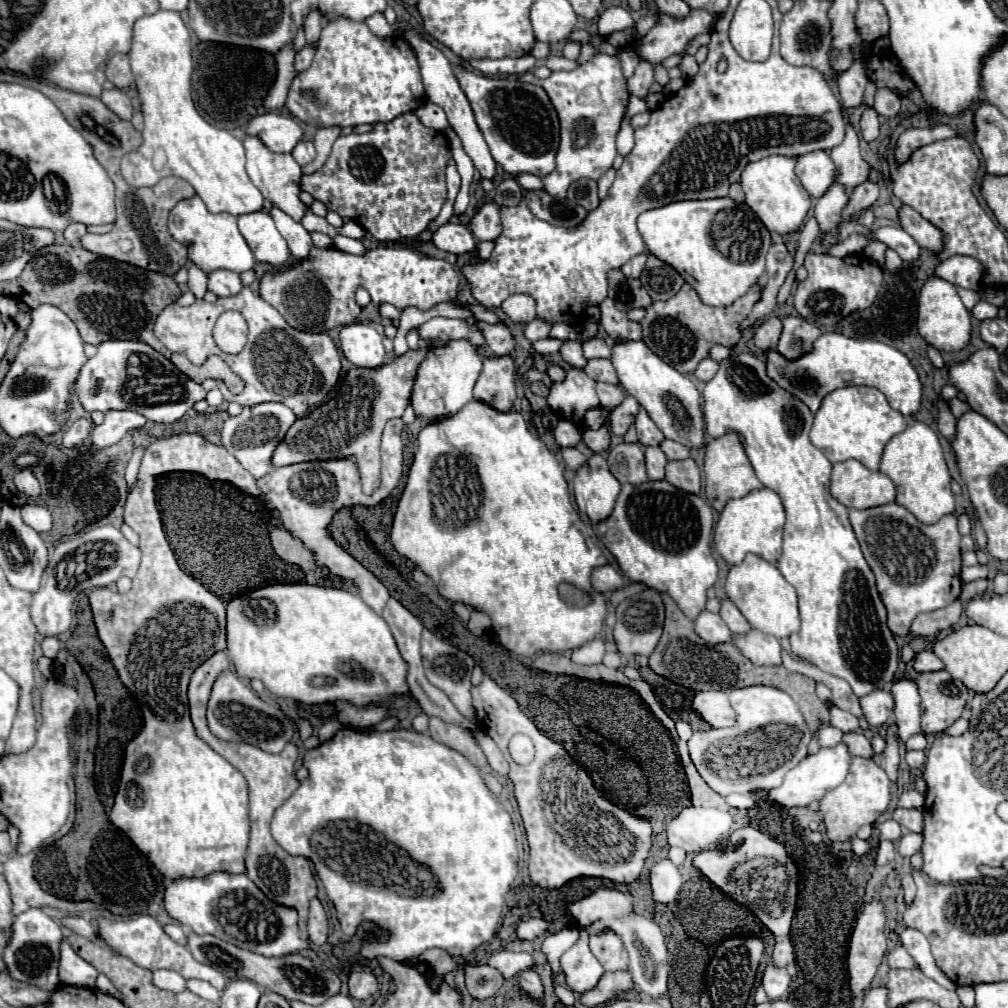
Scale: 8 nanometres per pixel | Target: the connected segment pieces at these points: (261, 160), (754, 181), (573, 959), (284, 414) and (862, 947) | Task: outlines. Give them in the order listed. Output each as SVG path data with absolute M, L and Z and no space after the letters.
M245 137L243 145L245 145L245 151L247 151L247 173L249 173L251 181L255 183L255 187L261 191L261 195L271 205L277 205L287 215L301 221L307 207L299 201L299 191L301 191L299 181L301 181L301 175L303 175L299 163L291 155L277 155L277 153L269 151L257 137Z
M769 155L759 161L751 161L741 175L745 203L757 213L757 217L765 223L769 231L775 231L779 235L797 231L811 207L811 197L799 183L793 169L795 169L795 159L783 155Z
M587 931L579 933L579 941L561 955L561 969L567 979L567 985L575 993L583 993L593 989L605 969L589 951L589 935Z
M259 403L255 407L245 407L241 415L229 417L223 423L223 429L221 429L223 447L233 457L237 457L255 479L259 479L261 475L267 475L273 469L269 467L269 455L273 455L273 449L285 437L287 429L295 423L295 419L297 419L295 413L283 403Z
M869 903L857 917L847 955L849 987L853 999L863 995L871 987L877 967L887 953L883 927L885 927L885 907L881 903Z

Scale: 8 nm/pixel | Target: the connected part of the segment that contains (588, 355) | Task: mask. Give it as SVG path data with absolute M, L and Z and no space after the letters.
M591 339L587 343L583 343L583 355L585 359L597 359L597 357L611 357L611 347L607 345L605 339Z

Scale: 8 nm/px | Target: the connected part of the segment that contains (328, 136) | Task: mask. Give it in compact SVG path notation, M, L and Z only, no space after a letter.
M321 127L321 129L317 129L315 139L313 139L315 147L317 147L317 157L315 157L313 163L303 167L303 173L309 175L309 173L315 173L323 167L323 163L327 161L329 153L331 153L331 147L333 147L335 139L339 137L339 133L341 133L341 127Z

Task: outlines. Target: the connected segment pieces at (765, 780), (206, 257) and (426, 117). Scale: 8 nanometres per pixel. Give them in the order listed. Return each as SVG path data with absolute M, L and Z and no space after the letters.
M765 685L733 689L729 701L737 713L737 723L731 729L695 731L689 739L689 753L699 775L719 795L779 787L785 773L807 755L811 741L797 703L785 691Z
M193 195L191 199L181 199L171 209L167 225L171 237L187 245L189 259L205 273L215 269L229 269L235 273L243 273L247 269L253 269L255 265L253 253L237 229L237 219L229 213L209 213L199 195Z
M425 103L421 105L415 115L423 121L425 127L431 127L431 129L437 129L437 131L443 131L449 127L449 121L445 117L445 111L441 107L437 107L435 103Z

